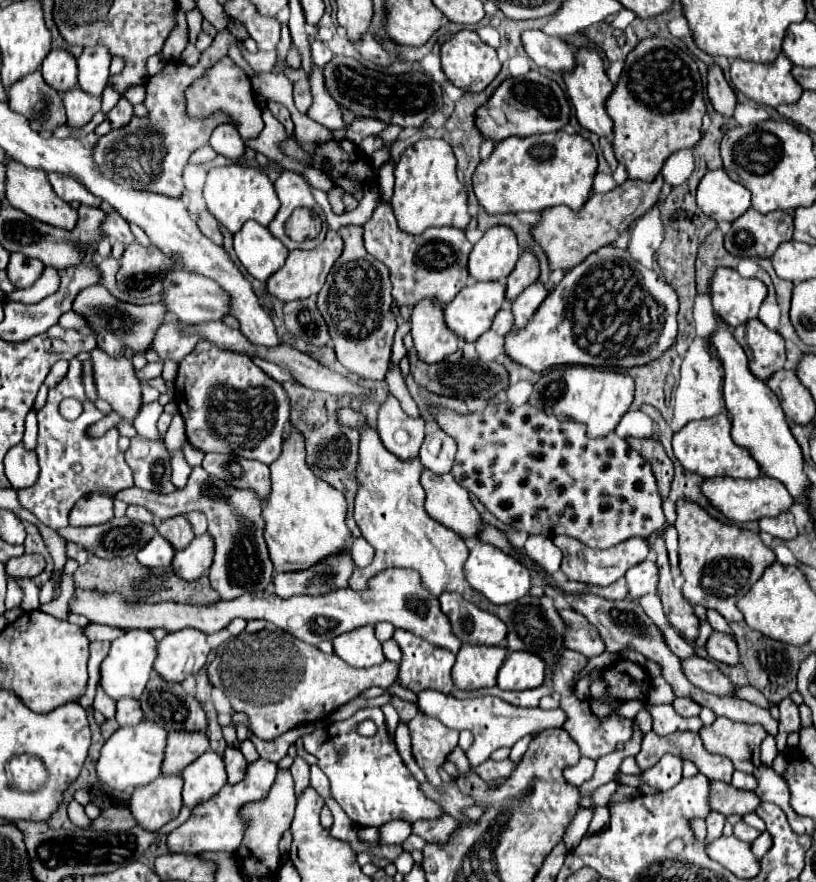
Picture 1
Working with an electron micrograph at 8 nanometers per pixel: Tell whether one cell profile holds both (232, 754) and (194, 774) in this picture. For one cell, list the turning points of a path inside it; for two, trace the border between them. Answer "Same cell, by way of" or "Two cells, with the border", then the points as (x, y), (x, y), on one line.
Two cells, with the border (223, 756), (228, 782)

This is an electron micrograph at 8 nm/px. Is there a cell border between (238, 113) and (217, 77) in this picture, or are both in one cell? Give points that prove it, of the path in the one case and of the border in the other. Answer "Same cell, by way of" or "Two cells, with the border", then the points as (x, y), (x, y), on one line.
Same cell, by way of (232, 106)

